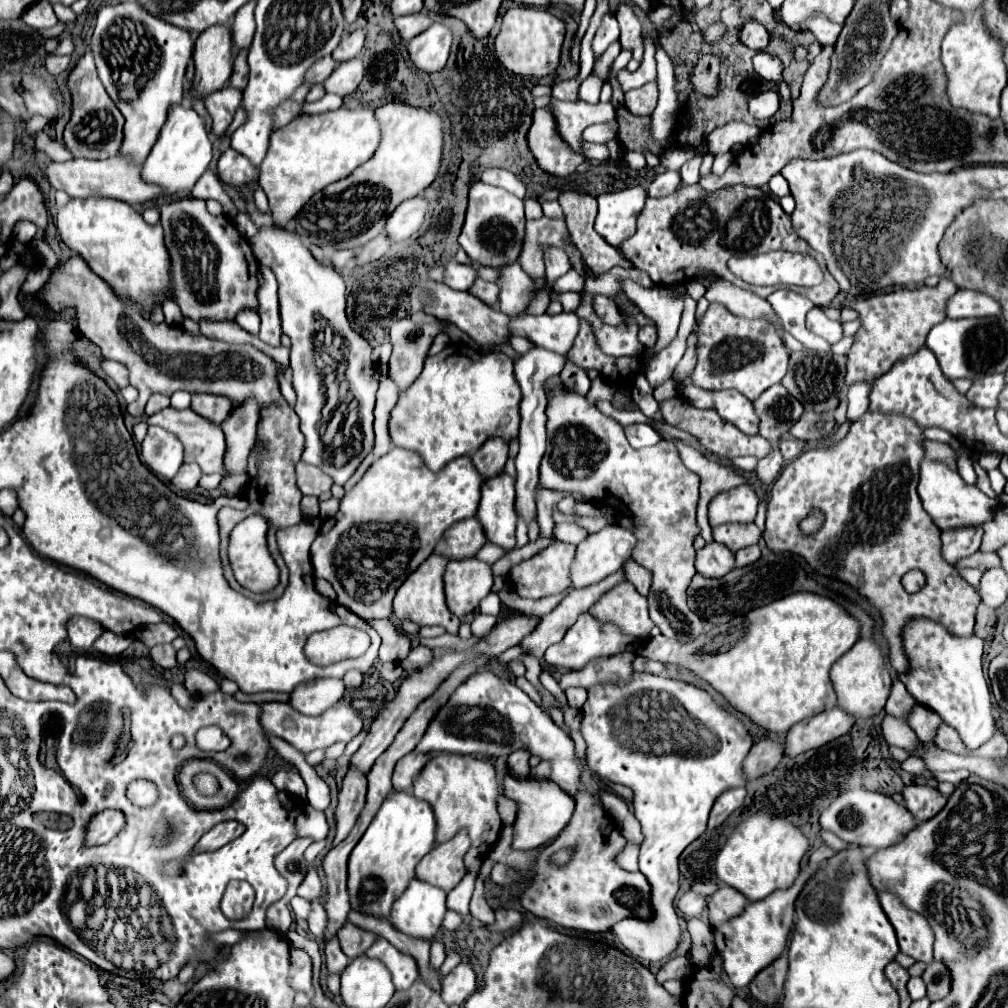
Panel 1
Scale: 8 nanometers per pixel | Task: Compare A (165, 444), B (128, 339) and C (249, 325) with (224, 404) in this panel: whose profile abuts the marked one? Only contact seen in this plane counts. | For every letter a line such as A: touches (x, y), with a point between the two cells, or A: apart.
A: apart
B: touches (215, 394)
C: apart

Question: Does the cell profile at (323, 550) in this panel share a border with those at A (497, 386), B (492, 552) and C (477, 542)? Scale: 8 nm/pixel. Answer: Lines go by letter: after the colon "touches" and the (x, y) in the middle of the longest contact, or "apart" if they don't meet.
A: touches (423, 462)
B: apart
C: touches (447, 530)

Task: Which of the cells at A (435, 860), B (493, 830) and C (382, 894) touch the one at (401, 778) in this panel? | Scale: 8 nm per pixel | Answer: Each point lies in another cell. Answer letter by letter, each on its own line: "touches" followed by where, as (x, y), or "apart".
A: apart
B: touches (419, 774)
C: touches (401, 791)

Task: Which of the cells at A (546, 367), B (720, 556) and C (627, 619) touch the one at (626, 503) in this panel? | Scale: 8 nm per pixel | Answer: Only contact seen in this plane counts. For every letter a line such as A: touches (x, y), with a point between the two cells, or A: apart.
A: touches (546, 441)
B: touches (694, 563)
C: touches (648, 611)

